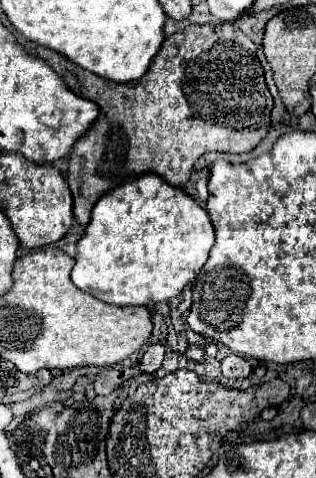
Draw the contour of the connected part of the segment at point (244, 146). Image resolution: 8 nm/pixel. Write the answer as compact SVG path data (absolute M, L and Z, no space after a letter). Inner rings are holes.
M235 22L191 24L165 38L147 74L129 84L103 80L61 54L55 54L53 60L49 52L47 62L63 76L65 84L101 106L99 118L69 154L67 182L73 194L75 220L87 226L91 208L107 190L149 170L173 186L183 186L199 156L207 152L251 152L267 134L273 108L255 52L255 44L241 34ZM185 74L187 96L183 90Z

